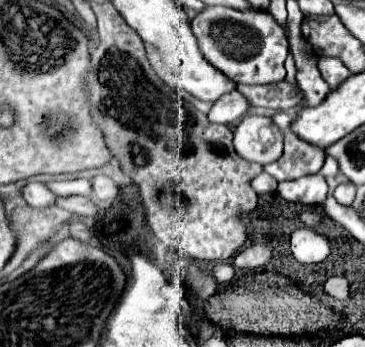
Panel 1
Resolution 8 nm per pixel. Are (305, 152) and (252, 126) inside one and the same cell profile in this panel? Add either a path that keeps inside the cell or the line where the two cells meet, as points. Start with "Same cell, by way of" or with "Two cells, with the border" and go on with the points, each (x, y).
Two cells, with the border (262, 166), (268, 165), (269, 163), (273, 163), (273, 161), (277, 161), (277, 159), (281, 157), (284, 149), (284, 133)

